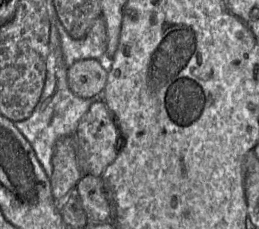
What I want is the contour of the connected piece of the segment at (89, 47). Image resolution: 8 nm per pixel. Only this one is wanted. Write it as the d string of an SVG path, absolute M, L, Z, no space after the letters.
M103 17L93 23L92 28L82 39L73 39L58 21L63 59L67 67L82 59L96 59L100 62L107 50L107 32Z

